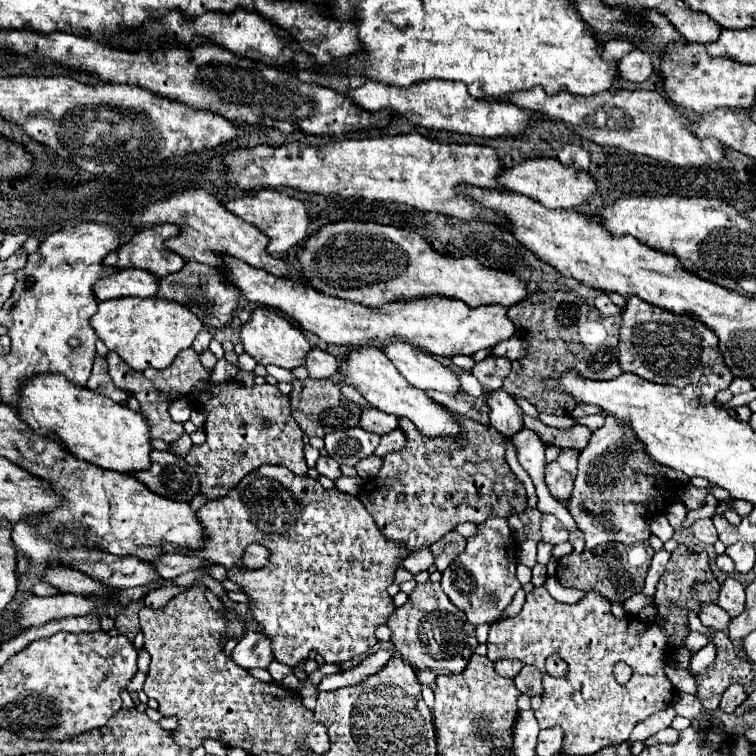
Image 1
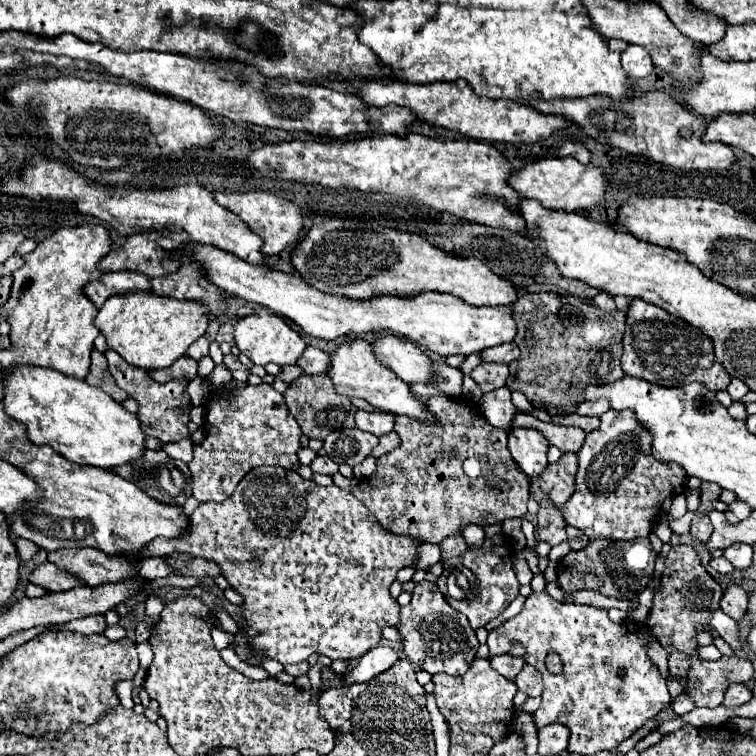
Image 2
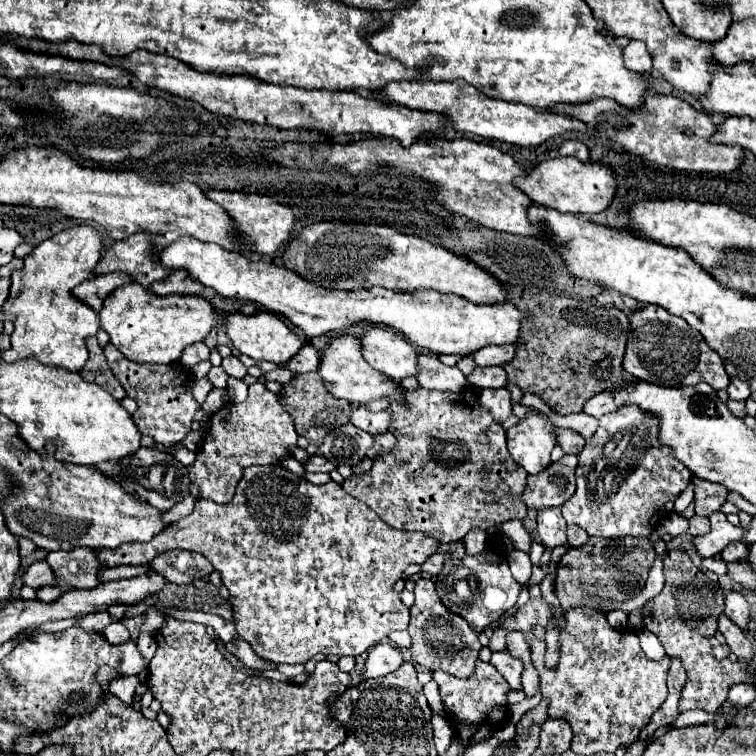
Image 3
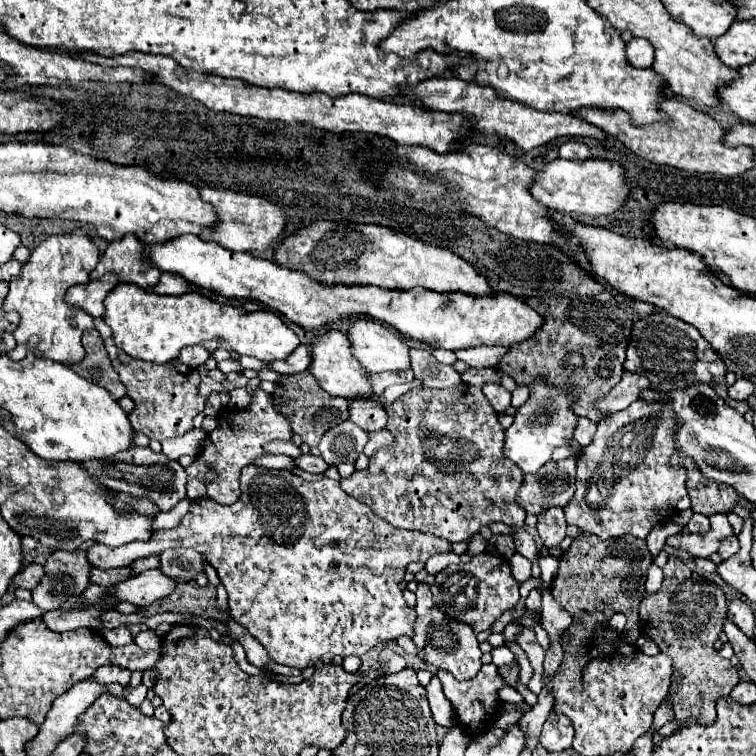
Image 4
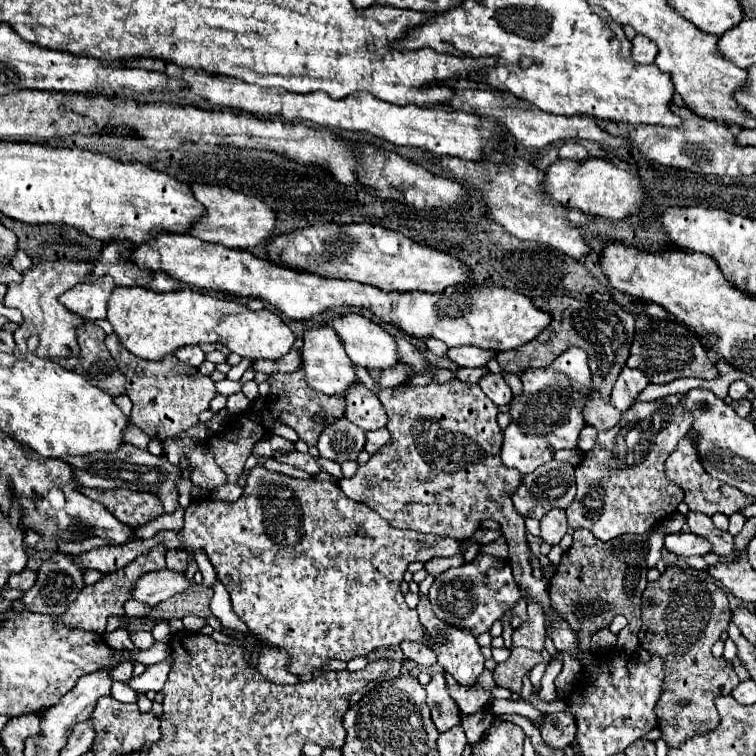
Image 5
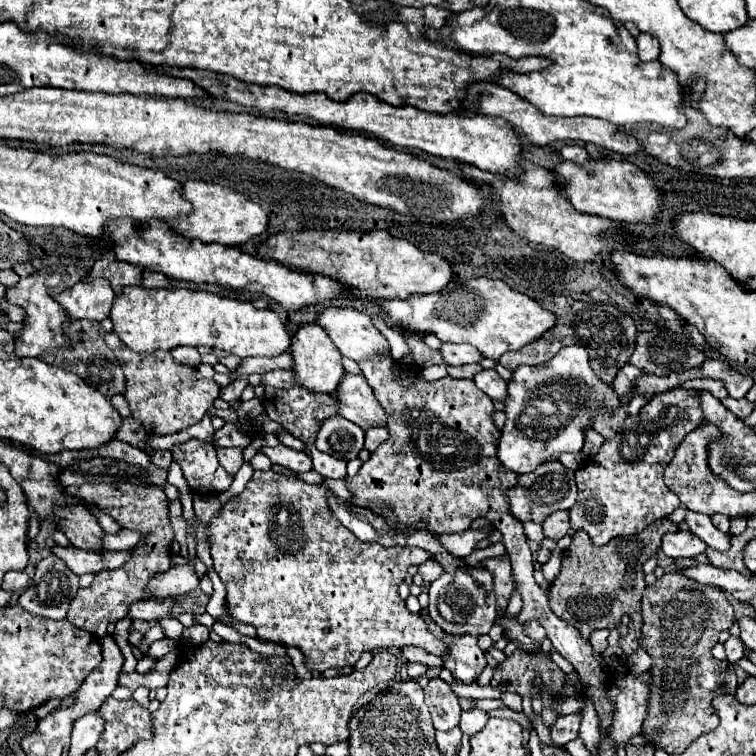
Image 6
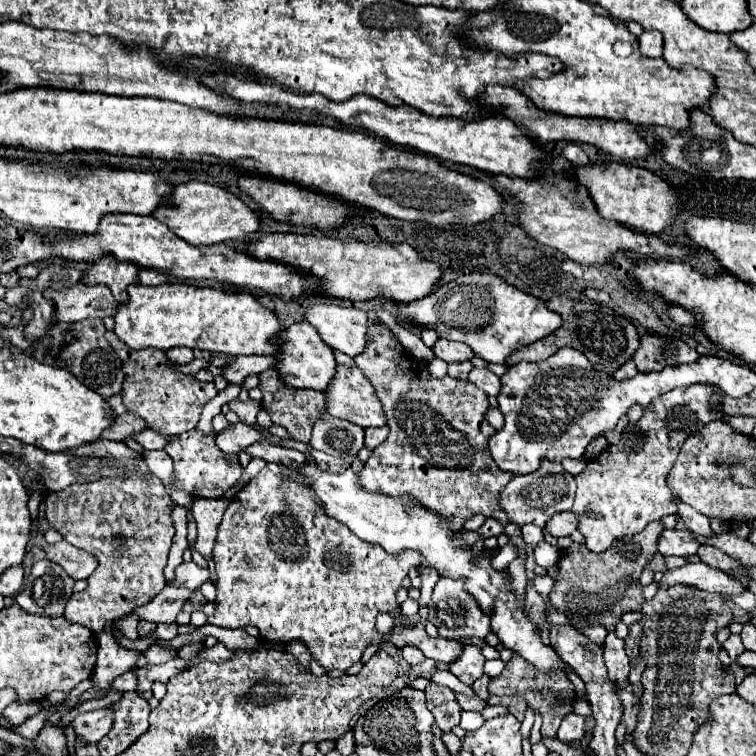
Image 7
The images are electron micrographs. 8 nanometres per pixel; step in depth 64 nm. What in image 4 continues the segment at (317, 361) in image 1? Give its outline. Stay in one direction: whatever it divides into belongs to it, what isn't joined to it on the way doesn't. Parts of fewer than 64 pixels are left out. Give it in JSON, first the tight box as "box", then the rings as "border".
{"box":[270,344,312,374],"border":[[[300,344],[296,348],[296,352],[292,352],[292,356],[288,356],[286,360],[272,362],[270,368],[280,372],[280,374],[298,374],[298,372],[308,370],[310,364],[312,364],[312,348]]]}

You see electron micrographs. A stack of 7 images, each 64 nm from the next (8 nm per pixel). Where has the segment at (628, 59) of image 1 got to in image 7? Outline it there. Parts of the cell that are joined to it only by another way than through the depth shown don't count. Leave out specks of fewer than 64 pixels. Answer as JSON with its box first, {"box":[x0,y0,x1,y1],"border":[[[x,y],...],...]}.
{"box":[638,30,662,58],"border":[[[650,30],[650,32],[642,32],[638,36],[638,42],[640,42],[640,52],[648,58],[660,58],[662,56],[662,38],[660,38],[660,32],[656,30]]]}

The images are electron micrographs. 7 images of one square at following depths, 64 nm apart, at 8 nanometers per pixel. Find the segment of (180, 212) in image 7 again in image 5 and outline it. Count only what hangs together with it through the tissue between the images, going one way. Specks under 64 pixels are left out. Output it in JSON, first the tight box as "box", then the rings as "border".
{"box":[188,184,276,250],"border":[[[192,184],[194,196],[206,206],[208,214],[188,232],[198,236],[204,242],[216,242],[226,248],[248,250],[260,244],[266,244],[276,226],[276,212],[258,196],[248,196],[242,192],[234,192],[226,186],[208,186],[208,184]]]}

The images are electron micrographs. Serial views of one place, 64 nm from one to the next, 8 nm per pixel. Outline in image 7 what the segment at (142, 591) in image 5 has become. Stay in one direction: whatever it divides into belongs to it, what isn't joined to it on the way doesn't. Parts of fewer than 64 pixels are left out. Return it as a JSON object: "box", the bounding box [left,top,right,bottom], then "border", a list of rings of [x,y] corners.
{"box":[168,562,208,590],"border":[[[188,562],[188,564],[180,564],[176,568],[176,576],[174,580],[170,580],[168,584],[174,586],[174,588],[188,588],[188,590],[196,590],[200,588],[202,582],[208,580],[208,570],[206,568],[198,568],[194,562]]]}

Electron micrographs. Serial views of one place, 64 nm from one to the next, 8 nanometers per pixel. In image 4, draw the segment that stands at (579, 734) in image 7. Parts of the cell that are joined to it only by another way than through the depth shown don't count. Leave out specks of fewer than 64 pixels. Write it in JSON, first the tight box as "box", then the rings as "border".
{"box":[540,712,574,752],"border":[[[550,712],[548,720],[542,726],[540,744],[548,752],[562,752],[572,746],[572,738],[574,738],[574,728],[572,728],[570,720],[562,714]]]}

